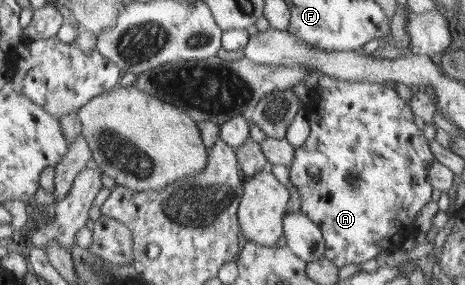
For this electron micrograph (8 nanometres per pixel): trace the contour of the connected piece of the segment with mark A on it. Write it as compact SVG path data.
M324 75L317 79L315 85L311 86L311 88L314 88L314 96L305 106L306 121L310 125L309 136L300 149L293 150L292 163L289 165L289 180L298 192L300 212L310 222L319 226L325 246L323 255L339 269L340 266L345 264L359 265L361 262L374 258L376 254L383 253L384 250L398 250L407 238L415 236L417 231L415 219L422 206L432 196L430 193L431 184L427 181L427 167L432 164L432 160L436 159L430 153L428 143L422 135L423 130L418 130L413 124L413 115L409 106L402 101L402 98L396 94L394 89L387 87L384 83L358 82Z

